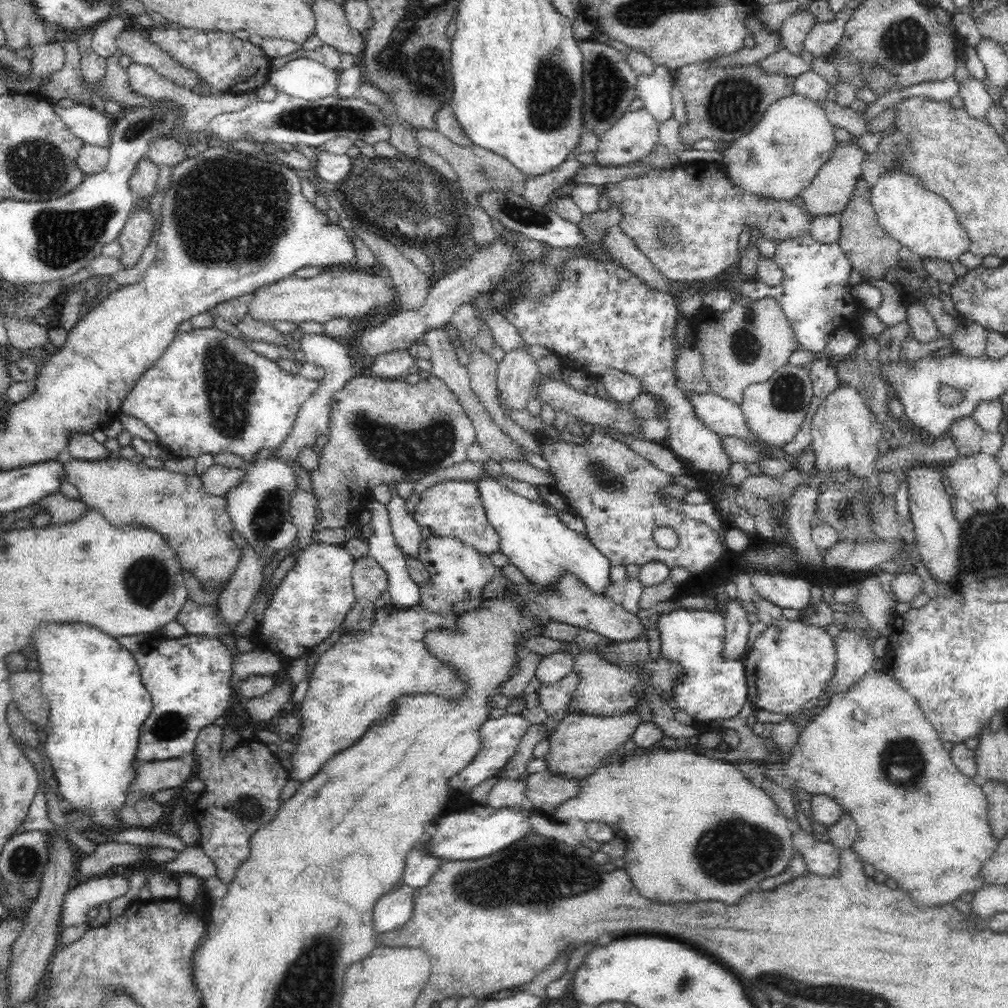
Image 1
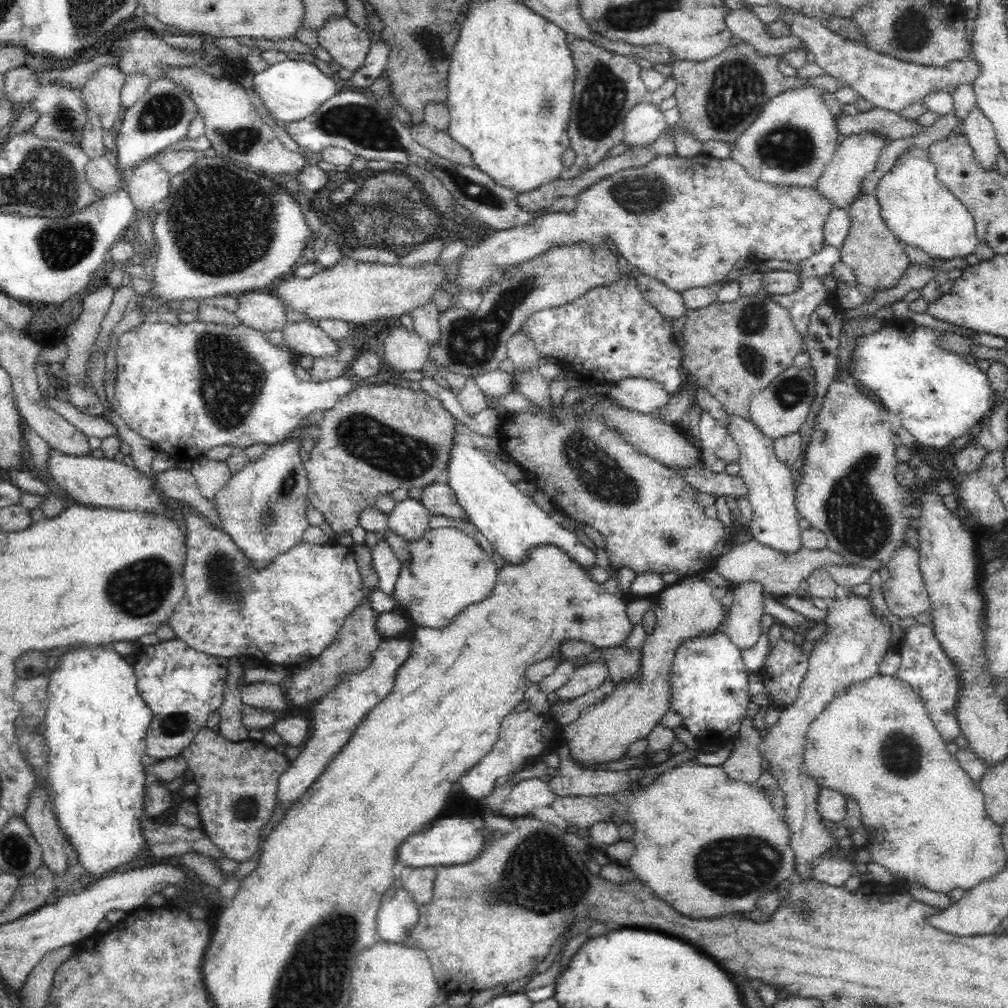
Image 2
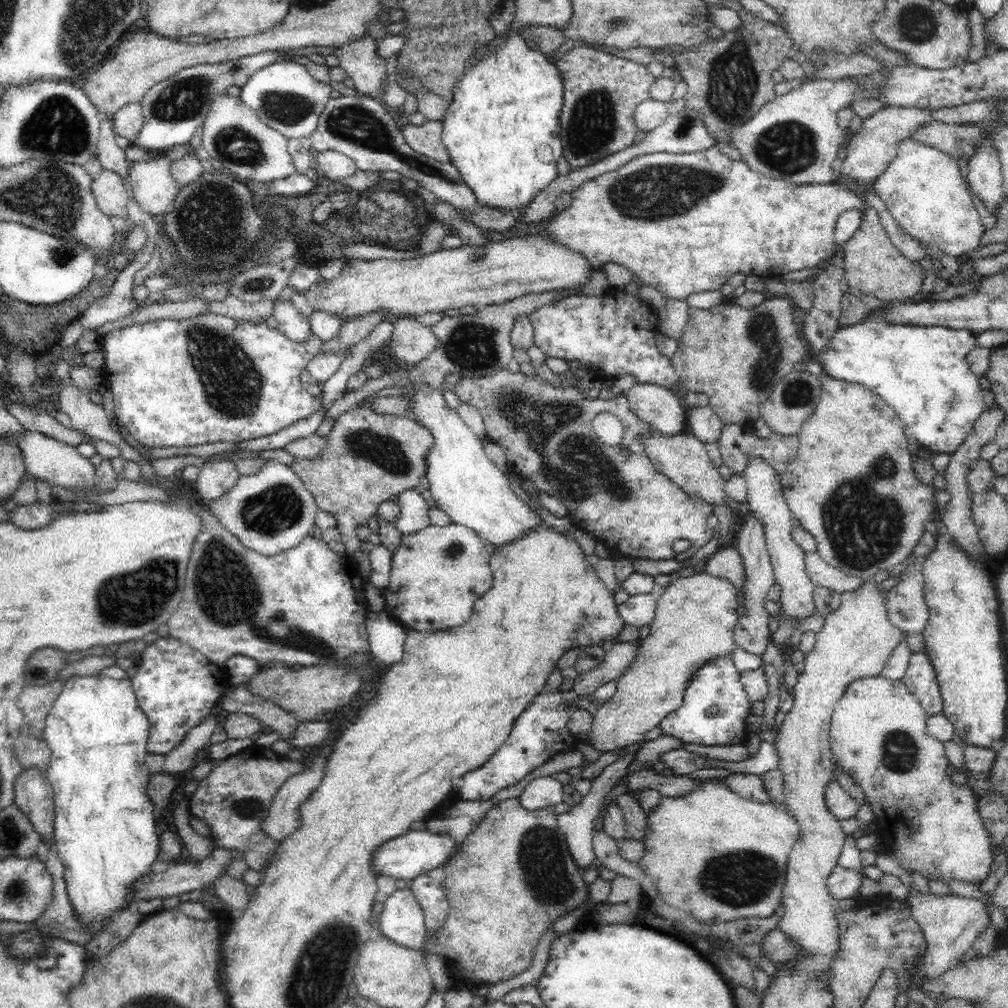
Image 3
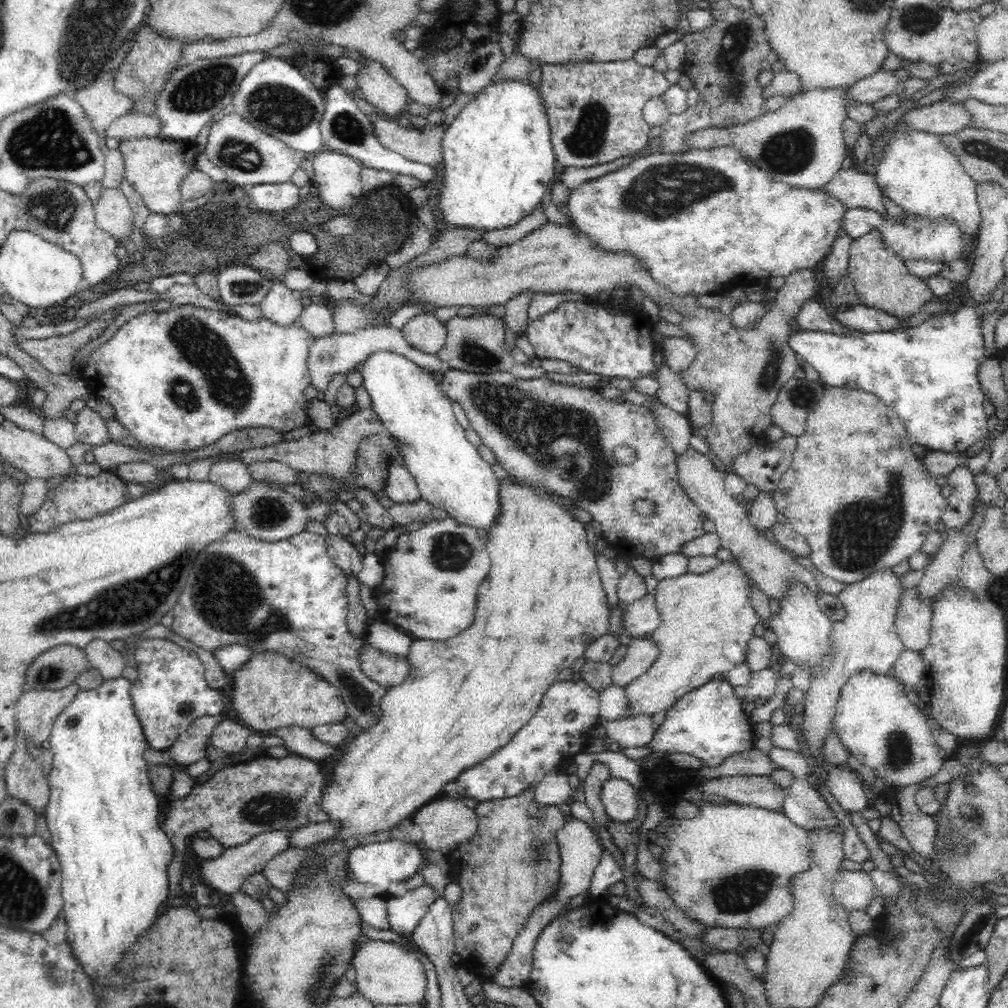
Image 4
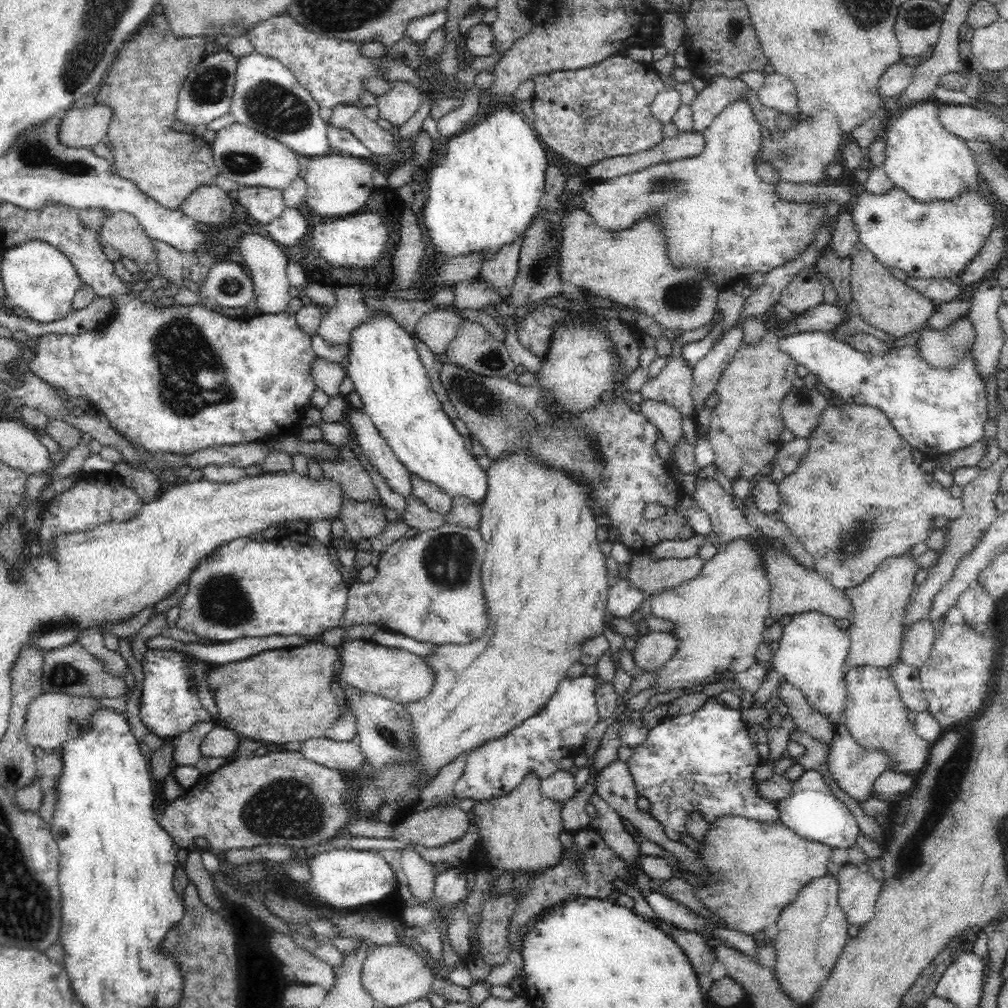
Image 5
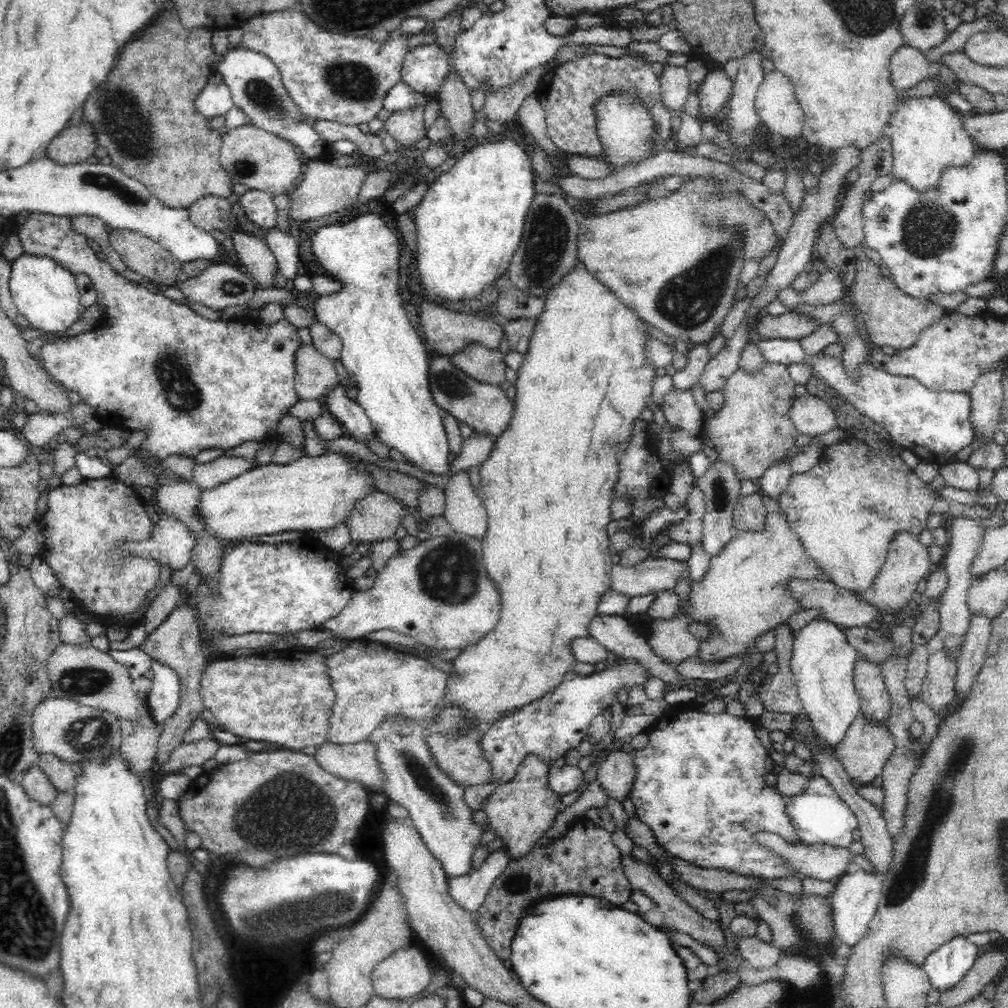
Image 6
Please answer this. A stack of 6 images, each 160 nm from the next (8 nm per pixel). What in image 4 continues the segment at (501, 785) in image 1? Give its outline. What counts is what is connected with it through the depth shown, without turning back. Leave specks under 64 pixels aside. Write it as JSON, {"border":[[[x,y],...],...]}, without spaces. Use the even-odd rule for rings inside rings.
{"border":[[[566,772],[548,773],[535,787],[534,800],[542,805],[559,805],[566,808],[570,800],[572,786]]]}

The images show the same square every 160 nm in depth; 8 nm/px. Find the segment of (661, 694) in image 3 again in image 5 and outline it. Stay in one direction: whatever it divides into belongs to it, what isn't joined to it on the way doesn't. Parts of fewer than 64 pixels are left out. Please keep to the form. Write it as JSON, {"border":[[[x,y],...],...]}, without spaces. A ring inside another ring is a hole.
{"border":[[[738,538],[718,545],[696,578],[648,596],[650,614],[667,621],[679,640],[676,654],[658,670],[660,678],[655,683],[658,692],[698,686],[719,673],[745,672],[755,663],[754,654],[763,642],[762,634],[770,620],[771,586],[761,556],[763,546],[768,544],[778,553],[789,554],[778,539],[767,538],[758,543],[754,538]]]}

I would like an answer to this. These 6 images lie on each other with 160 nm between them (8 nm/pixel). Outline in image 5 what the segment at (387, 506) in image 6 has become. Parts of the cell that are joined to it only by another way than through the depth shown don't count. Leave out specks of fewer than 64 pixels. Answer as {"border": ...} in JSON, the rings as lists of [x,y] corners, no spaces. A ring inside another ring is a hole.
{"border":[[[347,499],[339,512],[339,520],[345,527],[345,536],[354,543],[369,540],[382,534],[389,522],[386,519],[387,508],[377,502],[358,502]]]}

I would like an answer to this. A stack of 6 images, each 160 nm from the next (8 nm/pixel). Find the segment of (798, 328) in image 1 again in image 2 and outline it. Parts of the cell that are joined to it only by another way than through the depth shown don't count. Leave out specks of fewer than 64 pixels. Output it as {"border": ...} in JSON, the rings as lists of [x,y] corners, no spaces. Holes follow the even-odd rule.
{"border":[[[826,243],[816,254],[798,263],[799,289],[790,294],[771,295],[771,299],[788,309],[796,330],[802,337],[810,324],[810,314],[824,302],[830,307],[841,308],[832,294],[826,291],[822,276],[830,276],[832,264],[841,260],[839,248]]]}

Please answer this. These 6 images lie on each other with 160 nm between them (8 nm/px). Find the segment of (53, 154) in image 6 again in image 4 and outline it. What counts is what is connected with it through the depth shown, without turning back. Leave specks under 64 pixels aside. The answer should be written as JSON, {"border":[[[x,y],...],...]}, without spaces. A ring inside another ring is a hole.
{"border":[[[104,69],[91,85],[78,90],[73,96],[82,107],[92,131],[100,137],[114,120],[124,116],[132,106],[130,98],[112,90],[112,78],[113,75]]]}

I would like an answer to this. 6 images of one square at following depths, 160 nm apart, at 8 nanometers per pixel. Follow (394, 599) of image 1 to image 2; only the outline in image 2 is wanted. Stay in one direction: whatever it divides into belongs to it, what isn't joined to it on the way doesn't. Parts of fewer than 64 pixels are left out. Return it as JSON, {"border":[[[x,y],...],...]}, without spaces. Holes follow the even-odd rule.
{"border":[[[378,531],[375,534],[380,538],[380,541],[371,550],[371,561],[374,573],[376,573],[376,579],[378,579],[377,587],[382,592],[392,595],[398,572],[400,572],[401,561],[392,552],[392,549],[388,547],[386,541],[382,540],[384,532]]]}

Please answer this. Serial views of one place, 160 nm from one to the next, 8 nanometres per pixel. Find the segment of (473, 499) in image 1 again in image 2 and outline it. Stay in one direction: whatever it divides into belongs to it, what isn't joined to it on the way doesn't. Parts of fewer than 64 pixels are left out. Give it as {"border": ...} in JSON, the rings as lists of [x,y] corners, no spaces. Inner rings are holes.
{"border":[[[432,483],[424,487],[421,501],[431,516],[438,514],[438,516],[450,516],[450,518],[469,521],[448,483]]]}

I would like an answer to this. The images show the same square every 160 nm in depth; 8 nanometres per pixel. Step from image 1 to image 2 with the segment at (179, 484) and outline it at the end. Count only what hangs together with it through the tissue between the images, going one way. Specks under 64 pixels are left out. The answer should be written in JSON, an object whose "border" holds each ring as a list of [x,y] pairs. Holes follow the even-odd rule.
{"border":[[[51,449],[46,469],[48,469],[50,478],[80,504],[94,504],[94,506],[106,507],[107,509],[137,510],[138,512],[160,513],[164,517],[170,516],[160,503],[158,497],[160,492],[156,491],[158,483],[152,484],[135,467],[125,466],[123,462],[93,458],[91,455],[69,456]]]}

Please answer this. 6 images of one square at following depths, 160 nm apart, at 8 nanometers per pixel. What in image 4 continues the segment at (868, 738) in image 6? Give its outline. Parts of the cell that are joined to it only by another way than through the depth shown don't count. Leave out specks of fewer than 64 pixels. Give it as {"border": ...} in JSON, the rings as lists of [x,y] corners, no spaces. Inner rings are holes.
{"border":[[[846,766],[834,767],[827,774],[828,786],[838,804],[850,812],[862,812],[867,808],[862,775]]]}

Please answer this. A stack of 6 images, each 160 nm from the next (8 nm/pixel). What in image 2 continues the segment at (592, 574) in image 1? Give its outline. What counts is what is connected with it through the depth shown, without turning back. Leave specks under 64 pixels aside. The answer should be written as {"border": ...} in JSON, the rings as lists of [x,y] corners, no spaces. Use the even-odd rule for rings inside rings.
{"border":[[[453,440],[453,449],[449,457],[448,486],[454,491],[457,501],[460,503],[462,510],[465,511],[469,523],[490,542],[493,550],[511,564],[520,565],[523,561],[528,560],[528,554],[534,548],[540,545],[556,545],[566,553],[572,561],[576,561],[584,570],[588,571],[596,562],[596,556],[588,549],[574,532],[569,532],[561,525],[556,523],[549,513],[543,511],[541,507],[533,501],[532,498],[524,495],[513,485],[502,473],[491,463],[491,456],[486,451],[474,446],[472,441]]]}

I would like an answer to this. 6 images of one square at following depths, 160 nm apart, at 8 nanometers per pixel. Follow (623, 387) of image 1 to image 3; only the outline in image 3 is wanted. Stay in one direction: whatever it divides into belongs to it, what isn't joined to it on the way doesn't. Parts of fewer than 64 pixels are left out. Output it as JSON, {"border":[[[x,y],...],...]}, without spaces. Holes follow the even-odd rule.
{"border":[[[636,383],[626,392],[625,398],[638,418],[649,423],[662,436],[674,438],[687,432],[685,406],[681,398],[673,396],[667,389]]]}

